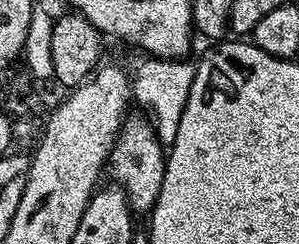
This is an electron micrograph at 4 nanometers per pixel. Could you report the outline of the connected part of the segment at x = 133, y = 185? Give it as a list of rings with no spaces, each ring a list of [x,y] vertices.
[[[146,115],[135,116],[124,120],[123,128],[115,139],[115,145],[111,151],[109,161],[109,176],[116,185],[123,189],[127,195],[127,203],[130,204],[132,213],[150,213],[157,202],[157,194],[161,194],[161,182],[165,178],[165,144],[155,131],[154,123]]]

